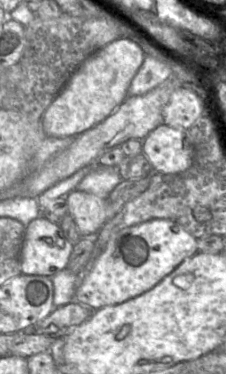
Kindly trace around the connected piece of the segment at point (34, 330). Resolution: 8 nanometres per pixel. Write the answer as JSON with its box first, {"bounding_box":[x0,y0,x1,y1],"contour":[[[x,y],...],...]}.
{"bounding_box":[21,301,94,338],"contour":[[[72,301],[64,306],[54,308],[46,318],[21,331],[24,334],[62,338],[76,326],[88,320],[94,311],[87,305]]]}

